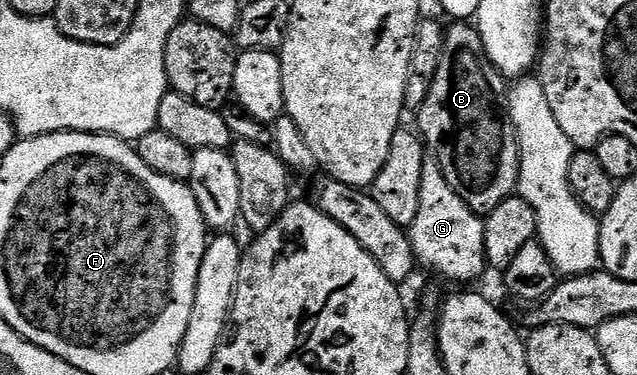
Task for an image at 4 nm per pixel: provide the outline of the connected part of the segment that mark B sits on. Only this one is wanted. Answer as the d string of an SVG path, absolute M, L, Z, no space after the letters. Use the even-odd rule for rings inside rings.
M455 22L450 26L452 28L448 27L443 34L443 53L441 54L441 62L437 66L437 74L433 78L433 86L429 86L429 98L425 98L425 102L417 109L417 116L419 116L417 131L424 145L433 153L433 159L441 166L441 170L445 174L449 186L453 186L453 190L456 194L458 194L474 212L486 214L492 212L501 201L510 198L519 186L519 141L515 138L515 130L512 128L511 118L507 114L509 84L505 77L495 69L493 62L485 54L485 46L481 42L481 34L479 33L478 27L472 26L467 22Z

